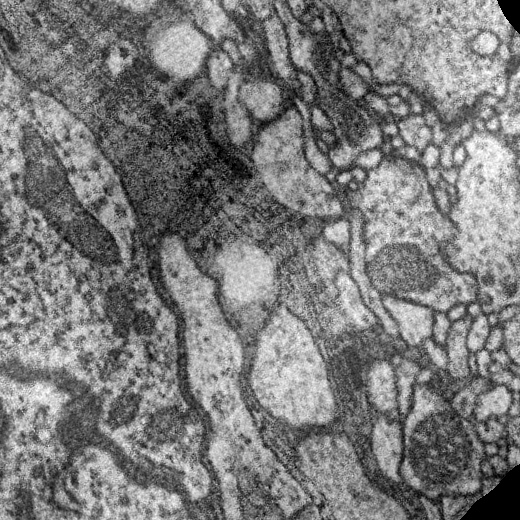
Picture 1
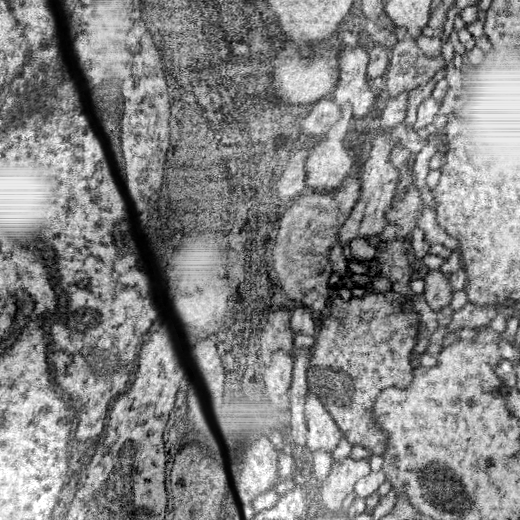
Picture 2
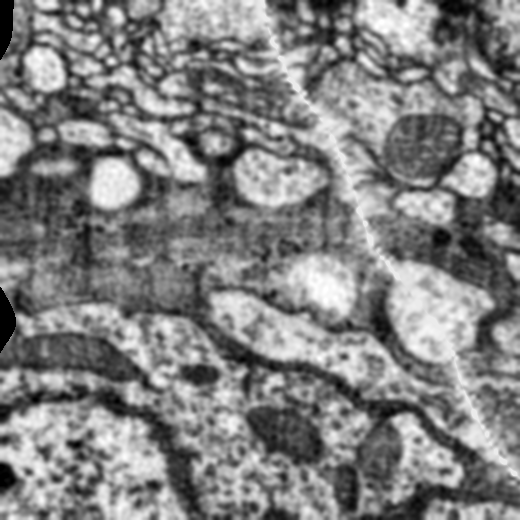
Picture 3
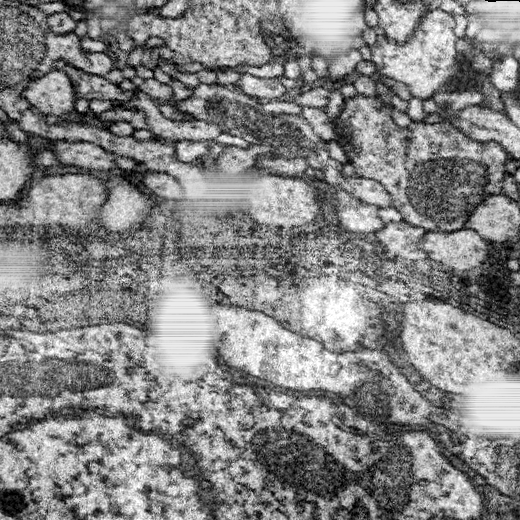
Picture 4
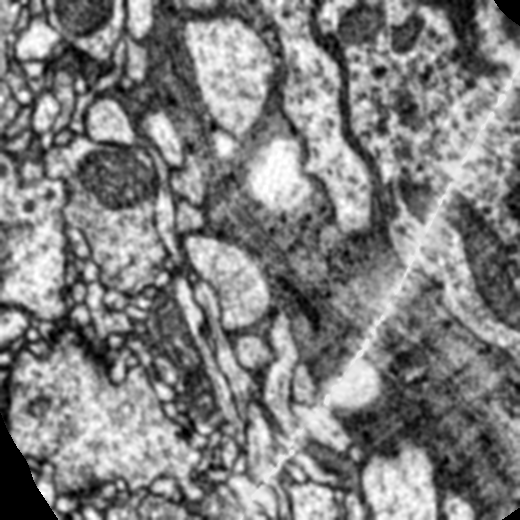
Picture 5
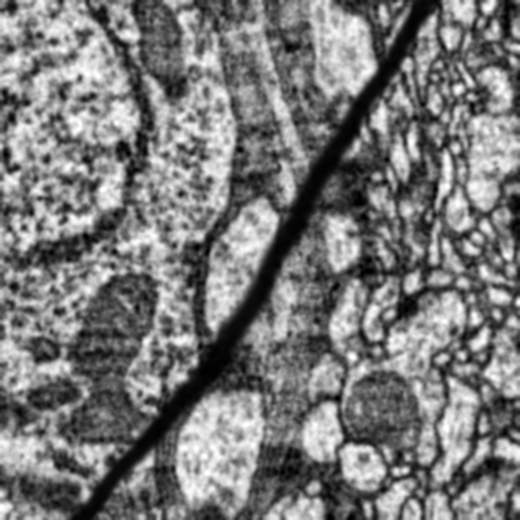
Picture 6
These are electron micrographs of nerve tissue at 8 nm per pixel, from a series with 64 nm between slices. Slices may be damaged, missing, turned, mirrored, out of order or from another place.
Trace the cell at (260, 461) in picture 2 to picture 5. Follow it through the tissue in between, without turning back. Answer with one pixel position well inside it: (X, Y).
(137, 64)

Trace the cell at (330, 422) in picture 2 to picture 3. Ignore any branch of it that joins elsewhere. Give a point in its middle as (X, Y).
(475, 175)

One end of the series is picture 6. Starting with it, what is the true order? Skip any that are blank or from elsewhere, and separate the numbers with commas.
6, 4, 3, 5, 1, 2

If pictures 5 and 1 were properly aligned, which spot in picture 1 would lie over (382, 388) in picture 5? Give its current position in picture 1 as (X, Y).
(149, 43)

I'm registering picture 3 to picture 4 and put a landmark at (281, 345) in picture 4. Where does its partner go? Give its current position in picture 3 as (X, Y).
(269, 320)

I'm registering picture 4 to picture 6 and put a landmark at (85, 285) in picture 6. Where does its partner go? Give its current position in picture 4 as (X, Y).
(258, 486)

